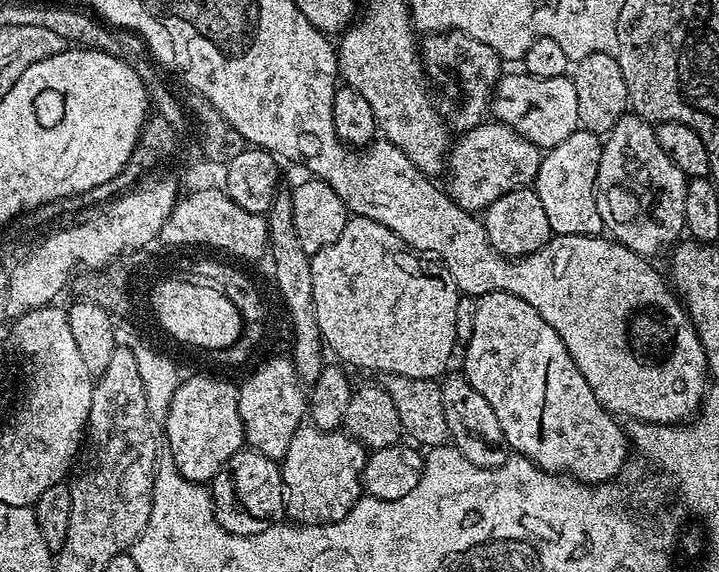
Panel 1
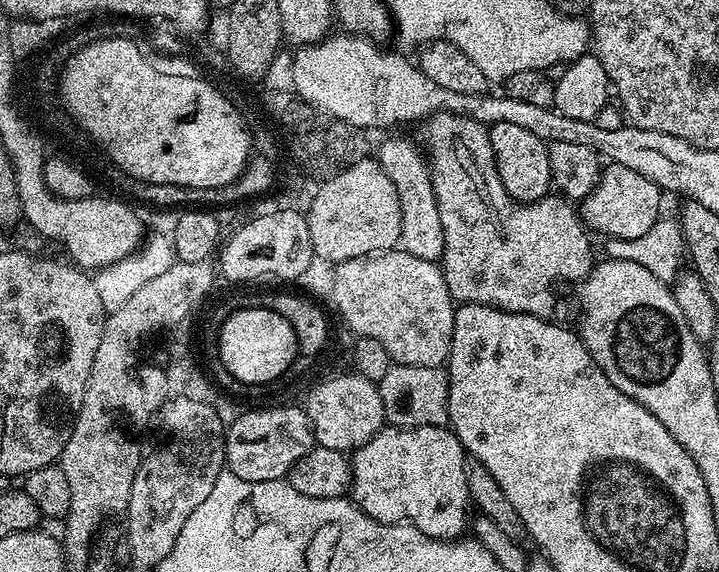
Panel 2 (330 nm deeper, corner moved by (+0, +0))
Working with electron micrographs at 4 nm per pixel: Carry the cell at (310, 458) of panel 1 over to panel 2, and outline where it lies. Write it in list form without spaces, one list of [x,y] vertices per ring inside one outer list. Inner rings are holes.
[[[385,426],[370,442],[351,453],[350,463],[351,499],[370,518],[383,524],[407,522],[435,540],[454,540],[465,535],[470,524],[466,484],[470,460],[451,427]]]

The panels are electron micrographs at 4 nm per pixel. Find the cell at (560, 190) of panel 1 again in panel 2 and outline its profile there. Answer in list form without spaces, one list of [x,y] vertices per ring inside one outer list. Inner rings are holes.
[[[609,163],[601,171],[600,181],[594,190],[579,205],[580,219],[593,233],[601,232],[604,236],[613,236],[620,242],[631,242],[642,238],[661,219],[660,196],[662,190],[650,178],[630,170],[630,166]]]

